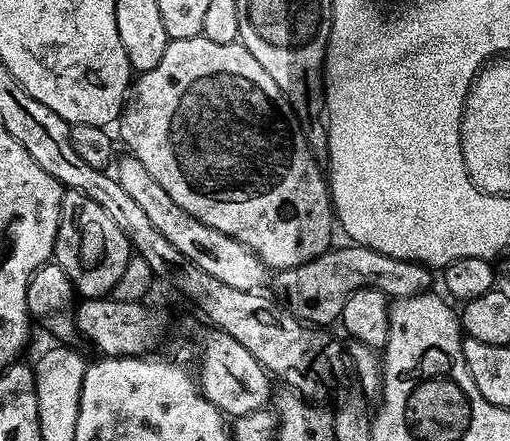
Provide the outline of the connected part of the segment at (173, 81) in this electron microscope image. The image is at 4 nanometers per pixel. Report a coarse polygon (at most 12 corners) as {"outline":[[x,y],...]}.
{"outline":[[170,41],[118,139],[268,269],[332,247],[324,169],[242,44]]}

